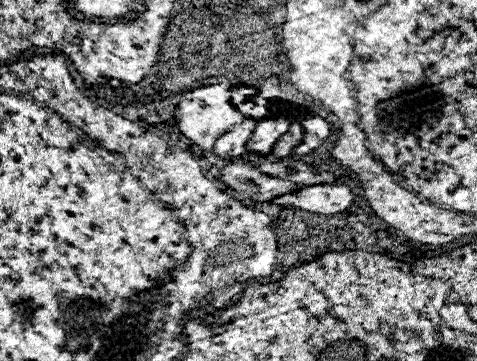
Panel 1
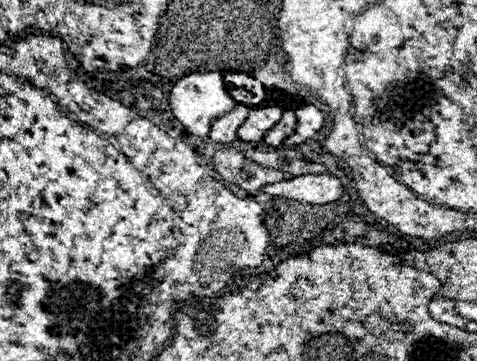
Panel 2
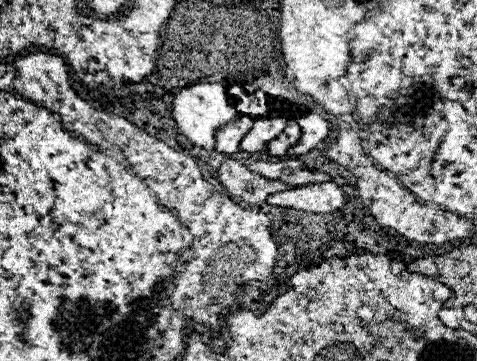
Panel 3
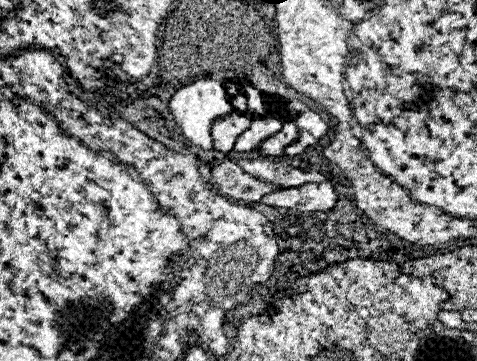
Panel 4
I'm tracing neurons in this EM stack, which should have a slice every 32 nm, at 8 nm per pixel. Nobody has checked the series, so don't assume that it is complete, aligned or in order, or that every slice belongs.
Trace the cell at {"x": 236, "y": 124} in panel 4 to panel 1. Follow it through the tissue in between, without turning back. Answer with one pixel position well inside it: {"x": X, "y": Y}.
{"x": 234, "y": 143}

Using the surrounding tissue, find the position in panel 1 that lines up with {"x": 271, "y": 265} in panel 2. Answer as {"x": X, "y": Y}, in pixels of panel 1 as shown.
{"x": 281, "y": 276}

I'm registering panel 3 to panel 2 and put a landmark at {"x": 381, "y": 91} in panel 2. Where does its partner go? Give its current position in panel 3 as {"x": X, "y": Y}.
{"x": 385, "y": 99}

